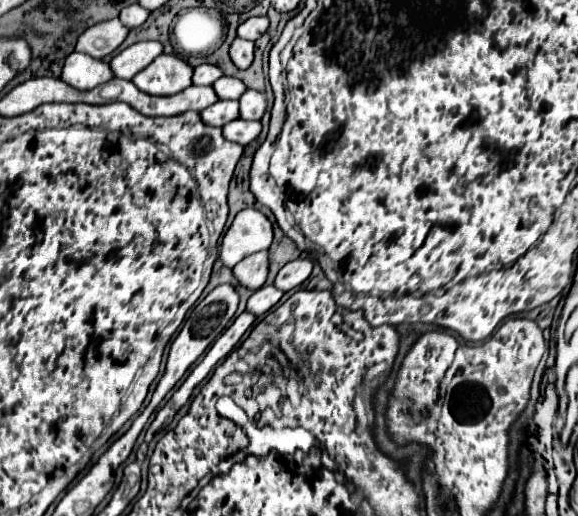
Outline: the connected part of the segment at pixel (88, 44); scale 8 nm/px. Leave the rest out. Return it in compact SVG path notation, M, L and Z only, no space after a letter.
M119 19L101 21L89 27L77 41L77 51L89 53L91 57L103 59L111 55L127 37L129 29Z

